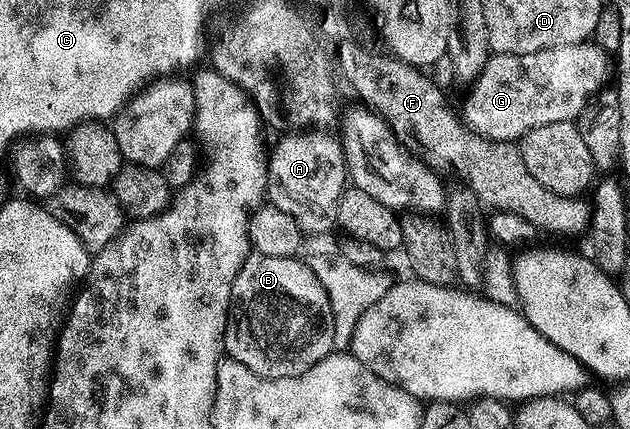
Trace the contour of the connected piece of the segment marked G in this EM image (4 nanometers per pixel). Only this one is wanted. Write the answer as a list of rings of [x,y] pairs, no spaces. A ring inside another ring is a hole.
[[[593,41],[527,55],[491,54],[483,72],[469,88],[464,123],[485,139],[517,141],[532,127],[577,120],[584,110],[584,101],[603,90],[609,79],[611,82],[611,56]]]

